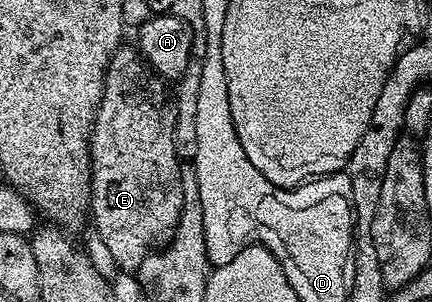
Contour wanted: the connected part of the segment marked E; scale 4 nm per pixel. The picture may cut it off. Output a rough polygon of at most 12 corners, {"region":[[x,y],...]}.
{"region":[[135,46],[104,70],[90,219],[121,272],[182,213],[176,104]]}

